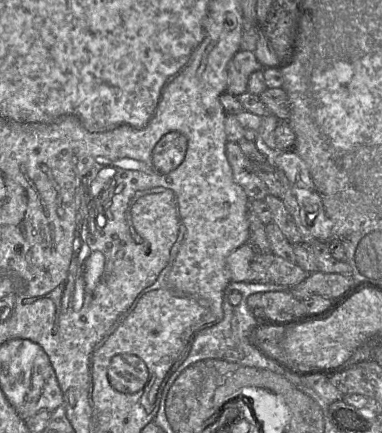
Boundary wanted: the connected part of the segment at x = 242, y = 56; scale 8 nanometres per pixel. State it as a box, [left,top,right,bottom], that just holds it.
[226,50,263,96]

